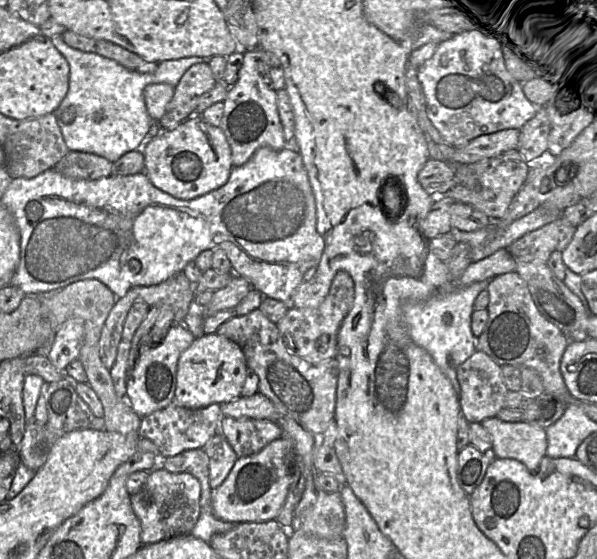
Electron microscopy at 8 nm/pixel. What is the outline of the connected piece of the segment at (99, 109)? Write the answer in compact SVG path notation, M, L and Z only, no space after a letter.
M61 35L50 38L70 68L69 89L53 112L65 131L71 151L93 153L112 163L130 151L142 149L149 129L155 122L149 115L144 89L149 84L167 83L176 88L185 72L194 64L208 62L201 57L187 57L158 63L153 74L137 73L95 53L69 47Z

